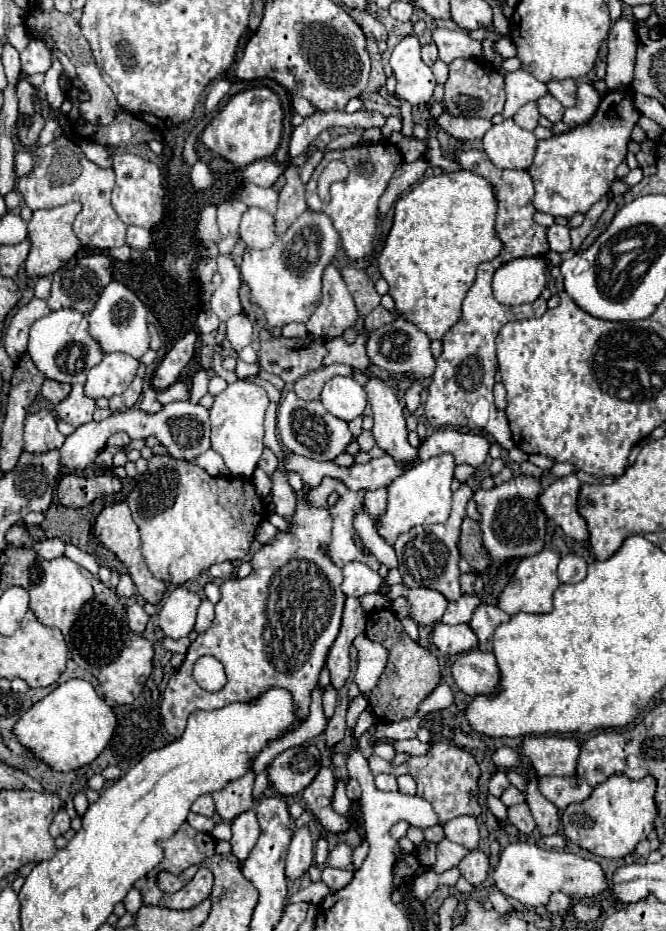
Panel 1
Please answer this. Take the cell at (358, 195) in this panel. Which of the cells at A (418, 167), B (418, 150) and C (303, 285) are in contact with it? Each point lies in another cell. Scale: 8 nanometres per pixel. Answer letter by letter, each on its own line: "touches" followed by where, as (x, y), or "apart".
A: touches (385, 190)
B: touches (397, 149)
C: touches (331, 223)

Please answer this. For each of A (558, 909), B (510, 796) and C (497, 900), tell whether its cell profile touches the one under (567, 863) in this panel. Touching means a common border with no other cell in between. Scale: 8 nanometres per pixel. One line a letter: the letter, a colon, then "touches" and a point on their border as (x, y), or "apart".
A: touches (555, 892)
B: apart
C: touches (501, 892)

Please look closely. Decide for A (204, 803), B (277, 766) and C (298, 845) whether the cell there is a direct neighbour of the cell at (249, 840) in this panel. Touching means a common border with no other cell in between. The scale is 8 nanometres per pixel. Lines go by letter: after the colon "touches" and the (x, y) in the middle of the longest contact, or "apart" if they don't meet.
A: apart
B: apart
C: apart

